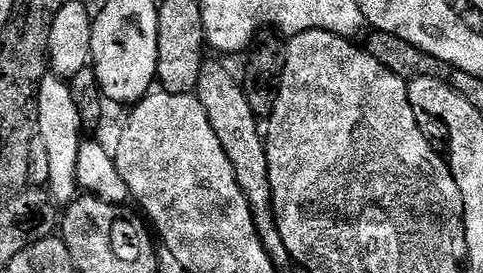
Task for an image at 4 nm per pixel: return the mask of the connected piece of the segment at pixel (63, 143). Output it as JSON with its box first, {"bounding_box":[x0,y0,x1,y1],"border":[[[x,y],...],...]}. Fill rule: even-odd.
{"bounding_box":[37,75,85,207],"border":[[[48,75],[39,88],[39,128],[37,135],[45,143],[45,155],[49,159],[49,171],[45,182],[46,192],[50,193],[56,206],[66,207],[80,192],[77,179],[77,155],[81,144],[79,132],[85,126],[79,114],[79,105],[73,103],[70,84],[64,78]]]}

